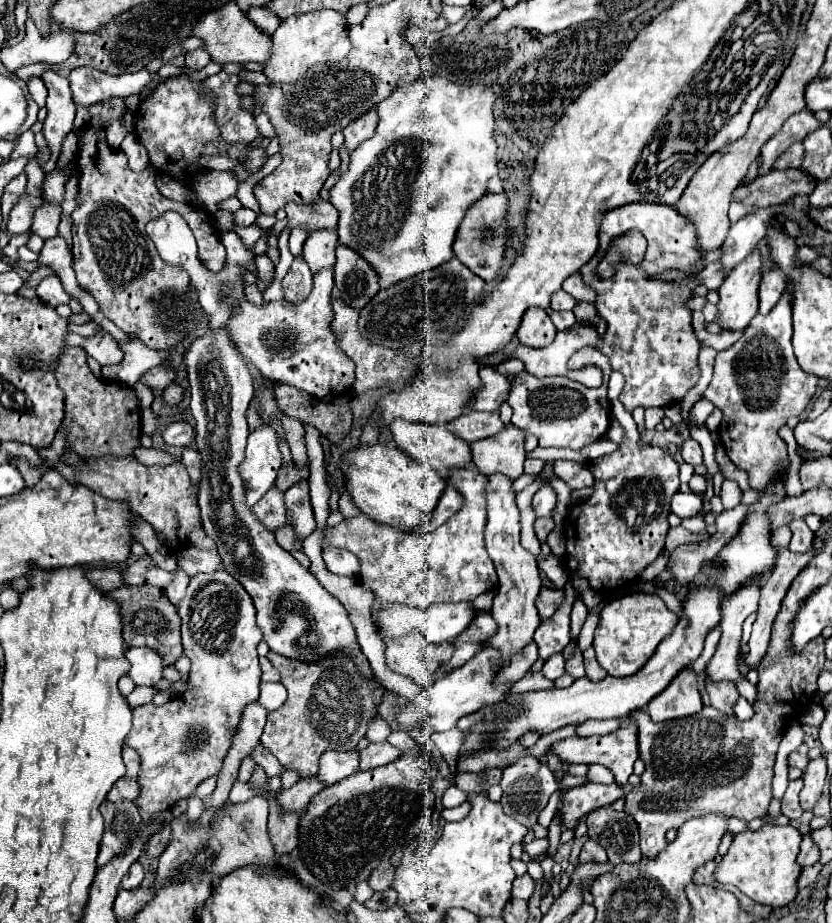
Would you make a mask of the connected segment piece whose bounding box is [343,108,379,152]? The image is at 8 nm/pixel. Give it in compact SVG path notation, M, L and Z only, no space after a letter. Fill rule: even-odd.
M371 108L363 116L359 116L357 120L353 120L345 126L343 134L345 134L345 144L347 144L349 152L355 150L363 140L369 140L375 134L377 122L379 122L377 108Z

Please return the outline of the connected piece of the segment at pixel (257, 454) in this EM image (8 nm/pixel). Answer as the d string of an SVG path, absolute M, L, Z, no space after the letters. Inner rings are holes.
M263 424L249 434L243 462L243 480L247 484L247 504L253 506L275 484L277 472L283 464L277 432L271 424Z

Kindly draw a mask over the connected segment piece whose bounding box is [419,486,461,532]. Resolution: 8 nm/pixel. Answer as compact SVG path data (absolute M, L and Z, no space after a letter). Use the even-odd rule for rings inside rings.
M447 486L447 488L445 488L445 492L441 494L441 500L439 500L439 504L437 504L435 512L433 512L431 522L429 522L429 524L425 524L425 526L421 526L421 528L419 528L419 532L433 532L435 528L439 528L443 522L447 522L447 520L457 512L459 504L461 504L459 494L455 492L455 488Z

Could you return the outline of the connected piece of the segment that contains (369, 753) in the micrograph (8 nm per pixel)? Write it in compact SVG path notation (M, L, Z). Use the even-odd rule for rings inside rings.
M389 742L369 744L365 750L359 752L359 770L365 772L365 770L373 770L377 766L385 766L385 764L397 760L397 756L401 756L401 750L397 750Z

